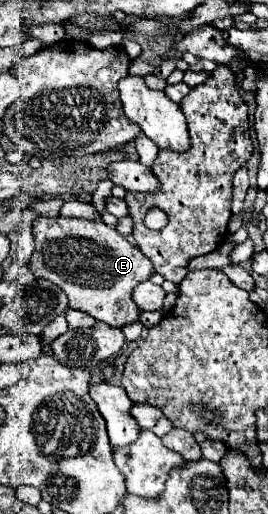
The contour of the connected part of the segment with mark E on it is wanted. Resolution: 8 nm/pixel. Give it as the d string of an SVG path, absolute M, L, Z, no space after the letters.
M40 216L32 224L32 234L36 248L30 270L36 278L44 278L60 286L70 300L70 308L82 310L116 328L140 320L142 310L132 300L132 290L134 286L150 280L154 266L150 258L146 258L142 250L128 242L116 228L84 218Z

